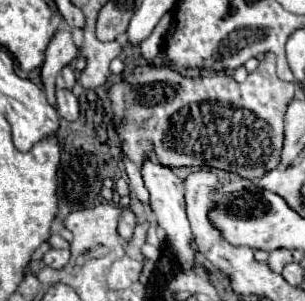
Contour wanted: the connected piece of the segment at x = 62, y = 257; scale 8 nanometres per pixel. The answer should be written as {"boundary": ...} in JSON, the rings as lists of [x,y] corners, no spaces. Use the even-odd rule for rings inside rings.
{"boundary":[[[51,248],[43,256],[43,262],[45,262],[45,266],[51,266],[55,270],[61,270],[69,262],[69,250],[55,250],[55,248]]]}

